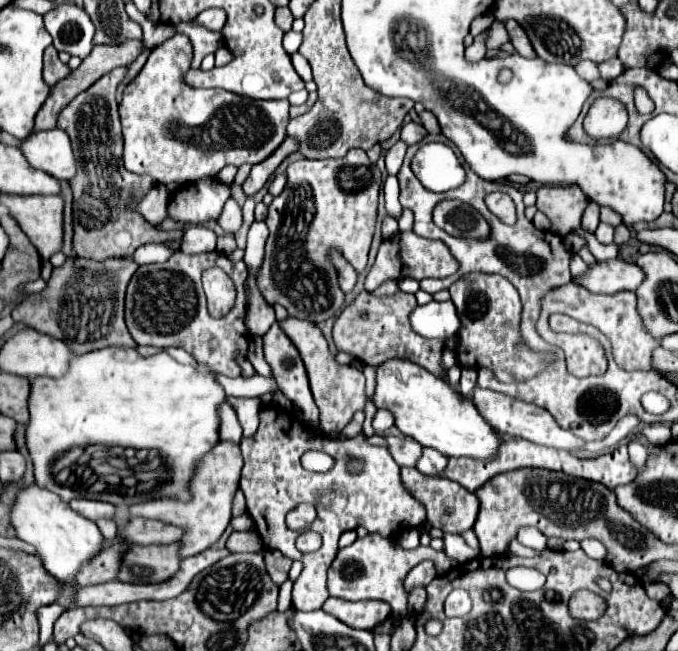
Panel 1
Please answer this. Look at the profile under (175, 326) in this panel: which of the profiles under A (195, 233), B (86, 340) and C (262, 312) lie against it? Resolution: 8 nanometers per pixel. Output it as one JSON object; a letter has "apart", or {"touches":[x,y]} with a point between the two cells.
{"A":{"touches":[196,253]},"B":{"touches":[124,309]},"C":{"touches":[246,303]}}

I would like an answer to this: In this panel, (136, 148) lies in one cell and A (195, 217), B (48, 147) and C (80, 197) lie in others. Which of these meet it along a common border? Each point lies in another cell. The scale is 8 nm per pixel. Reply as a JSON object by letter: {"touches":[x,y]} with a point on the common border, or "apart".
{"A":{"touches":[200,177]},"B":"apart","C":{"touches":[122,151]}}

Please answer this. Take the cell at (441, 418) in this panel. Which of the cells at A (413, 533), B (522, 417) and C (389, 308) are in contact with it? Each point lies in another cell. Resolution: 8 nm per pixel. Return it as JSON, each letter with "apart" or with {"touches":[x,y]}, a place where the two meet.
{"A":"apart","B":{"touches":[481,414]},"C":{"touches":[415,364]}}

